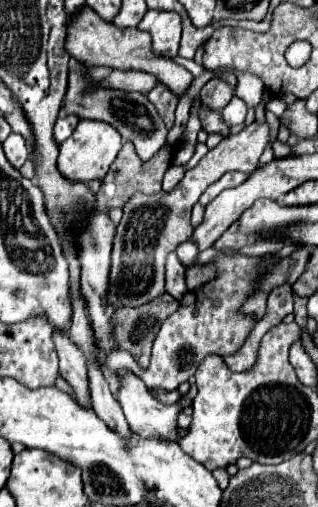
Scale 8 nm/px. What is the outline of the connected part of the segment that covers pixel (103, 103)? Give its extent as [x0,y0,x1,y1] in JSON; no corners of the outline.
[61,66,169,162]

